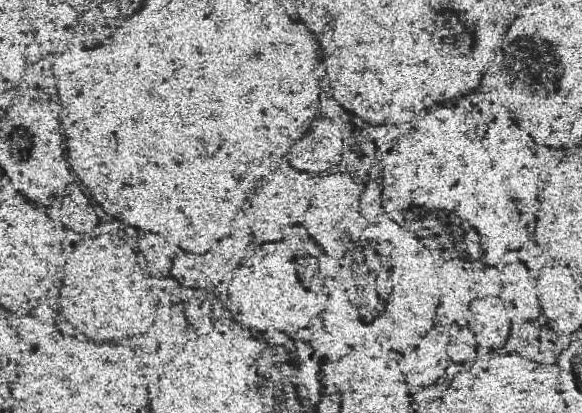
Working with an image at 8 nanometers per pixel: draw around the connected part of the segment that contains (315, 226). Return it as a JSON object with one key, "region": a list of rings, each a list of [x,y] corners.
{"region":[[[349,173],[325,175],[315,179],[311,185],[311,205],[305,211],[301,223],[329,257],[339,257],[343,249],[367,227],[359,215],[359,189],[361,185]]]}

